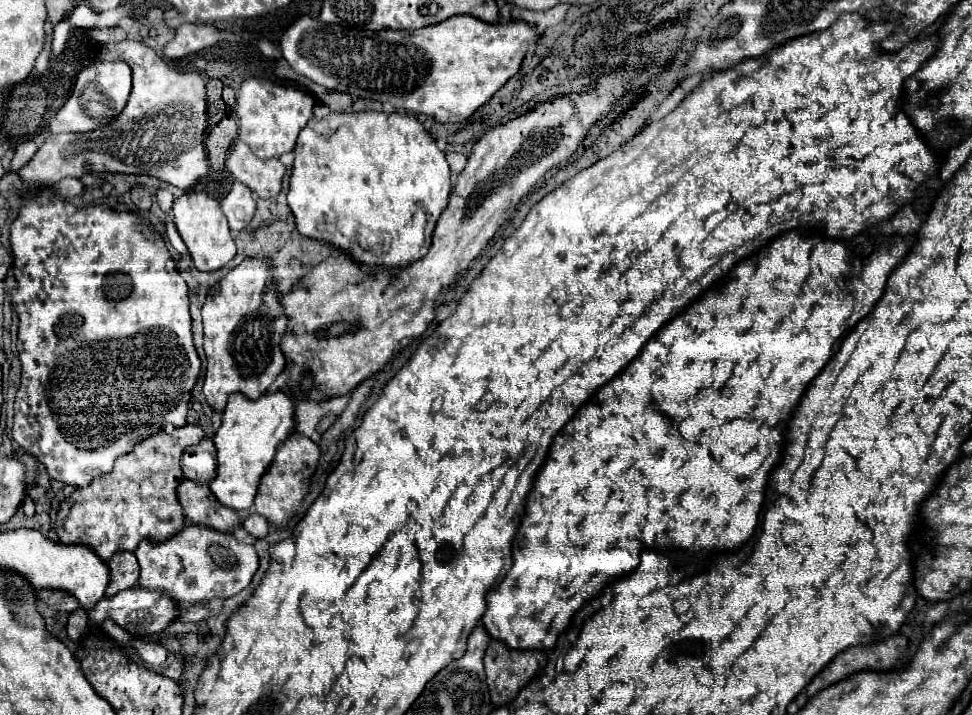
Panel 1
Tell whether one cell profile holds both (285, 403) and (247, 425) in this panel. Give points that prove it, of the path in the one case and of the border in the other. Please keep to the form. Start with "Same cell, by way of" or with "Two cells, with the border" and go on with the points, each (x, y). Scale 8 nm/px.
Same cell, by way of (269, 400)

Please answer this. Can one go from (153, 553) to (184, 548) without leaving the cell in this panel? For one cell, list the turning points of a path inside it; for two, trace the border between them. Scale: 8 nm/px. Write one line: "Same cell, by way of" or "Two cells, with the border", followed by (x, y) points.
Same cell, by way of (163, 558), (167, 550), (180, 549)

